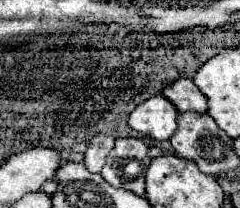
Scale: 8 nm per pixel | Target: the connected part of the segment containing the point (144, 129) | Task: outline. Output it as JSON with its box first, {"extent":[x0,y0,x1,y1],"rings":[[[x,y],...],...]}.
{"extent":[128,94,178,140],"rings":[[[158,94],[134,108],[128,116],[128,126],[154,140],[168,140],[178,128],[176,116],[178,110]]]}

